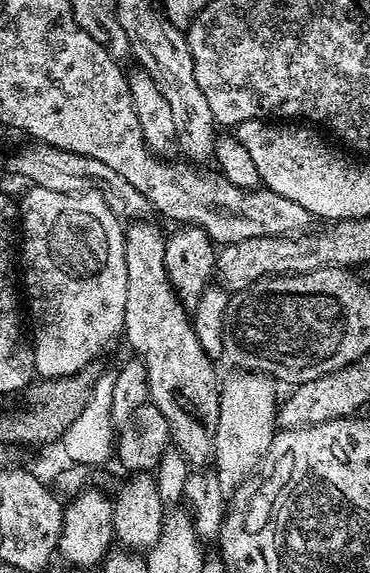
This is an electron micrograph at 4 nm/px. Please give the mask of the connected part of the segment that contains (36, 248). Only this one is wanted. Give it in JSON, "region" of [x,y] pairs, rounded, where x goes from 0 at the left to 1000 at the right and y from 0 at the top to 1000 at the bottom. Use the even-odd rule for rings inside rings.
{"region":[[[108,323],[76,328],[62,353],[46,358],[46,379],[62,391],[62,455],[73,461],[73,490],[84,499],[68,511],[68,546],[84,551],[84,581],[78,574],[78,602],[84,625],[95,635],[95,649],[108,660],[154,660],[195,656],[232,646],[254,623],[268,623],[289,609],[289,600],[332,581],[332,558],[338,557],[338,400],[324,380],[314,379],[297,361],[273,347],[273,340],[254,333],[227,333],[211,340],[200,337],[168,337],[165,333],[132,333]]]}

